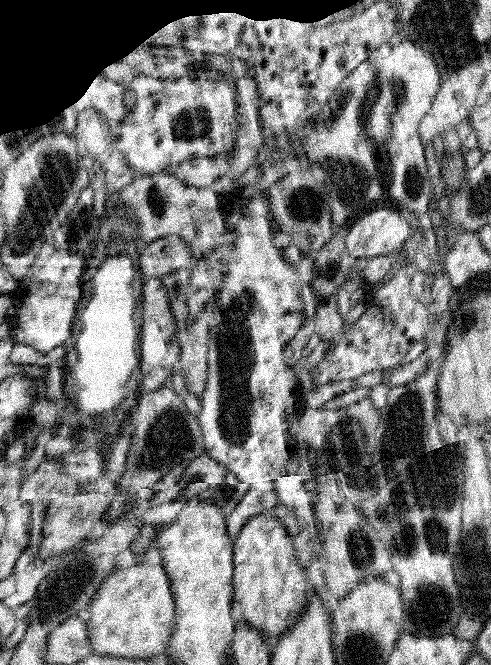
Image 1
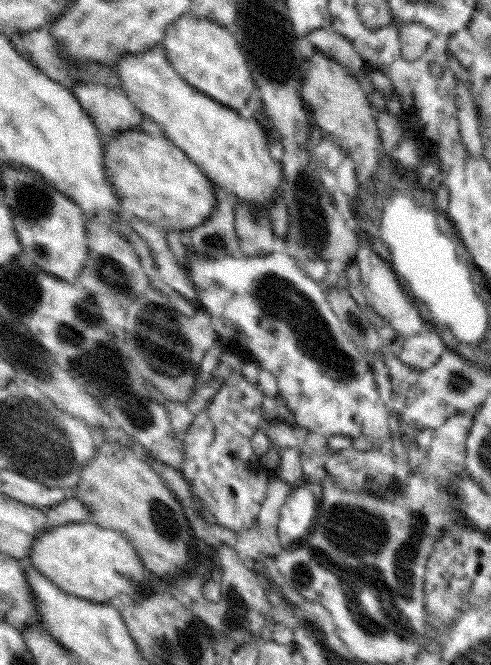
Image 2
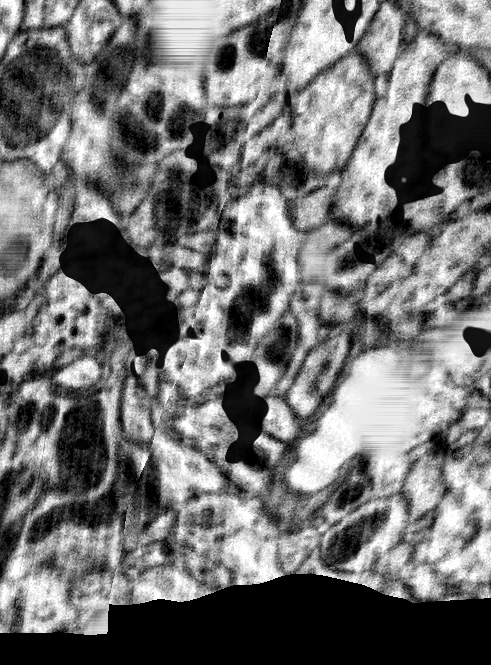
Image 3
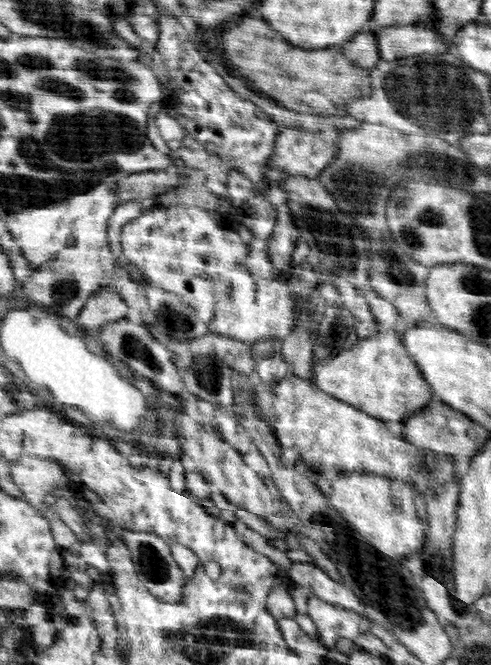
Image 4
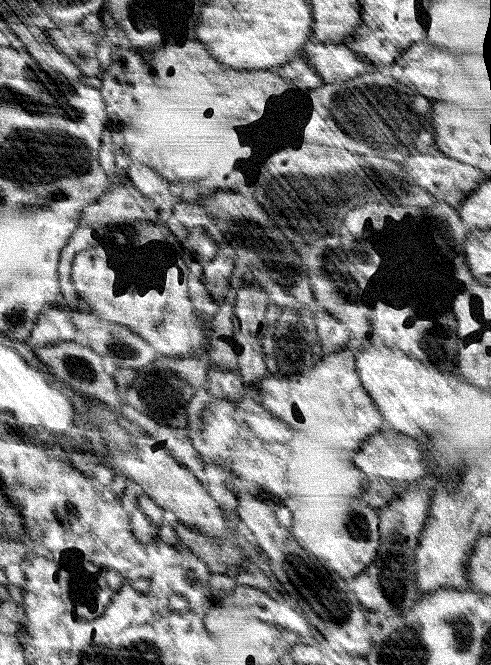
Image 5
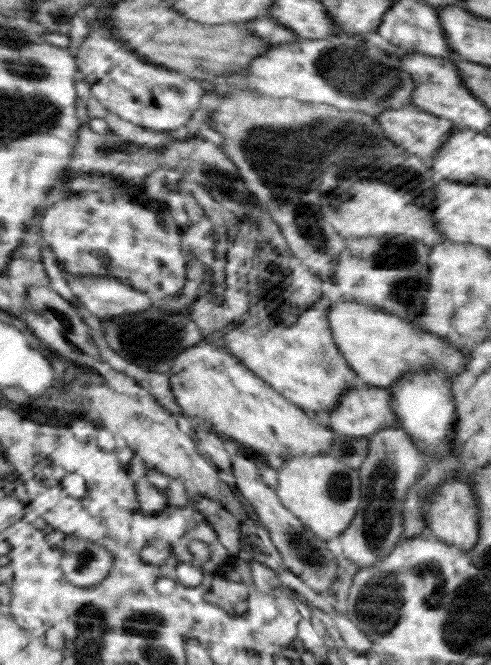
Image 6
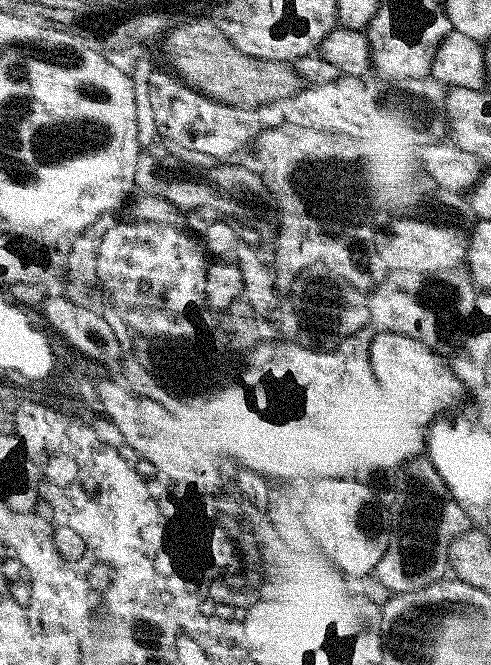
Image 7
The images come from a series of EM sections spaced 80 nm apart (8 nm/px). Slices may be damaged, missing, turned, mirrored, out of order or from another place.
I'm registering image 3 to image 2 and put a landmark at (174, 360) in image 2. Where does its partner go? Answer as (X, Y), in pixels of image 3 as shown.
(172, 204)

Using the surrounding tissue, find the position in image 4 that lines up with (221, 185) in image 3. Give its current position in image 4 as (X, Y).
(360, 279)

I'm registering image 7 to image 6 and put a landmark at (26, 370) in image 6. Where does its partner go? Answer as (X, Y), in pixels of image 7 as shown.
(50, 369)

